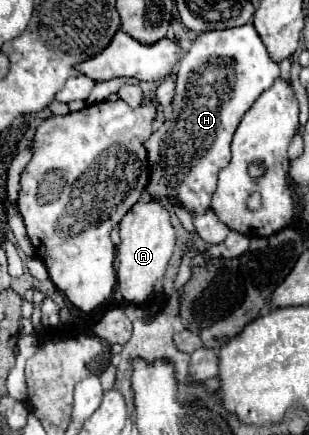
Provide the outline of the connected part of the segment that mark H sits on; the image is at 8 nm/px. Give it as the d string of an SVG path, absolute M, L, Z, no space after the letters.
M245 24L245 26L239 26L239 28L227 28L227 30L211 30L211 32L199 34L195 38L191 50L177 64L177 76L175 76L177 86L175 86L175 98L171 102L171 116L161 124L161 128L157 128L149 136L149 140L145 140L145 150L147 150L147 158L149 158L149 182L145 186L145 194L151 200L167 200L171 206L183 206L191 214L203 214L203 212L211 210L211 198L213 198L215 188L217 188L217 174L219 174L219 170L223 170L229 164L229 146L231 146L231 138L233 138L235 130L237 130L243 114L253 106L253 102L261 96L261 92L265 92L277 78L279 78L279 64L269 58L267 48L263 46L263 42L261 42L253 24Z

